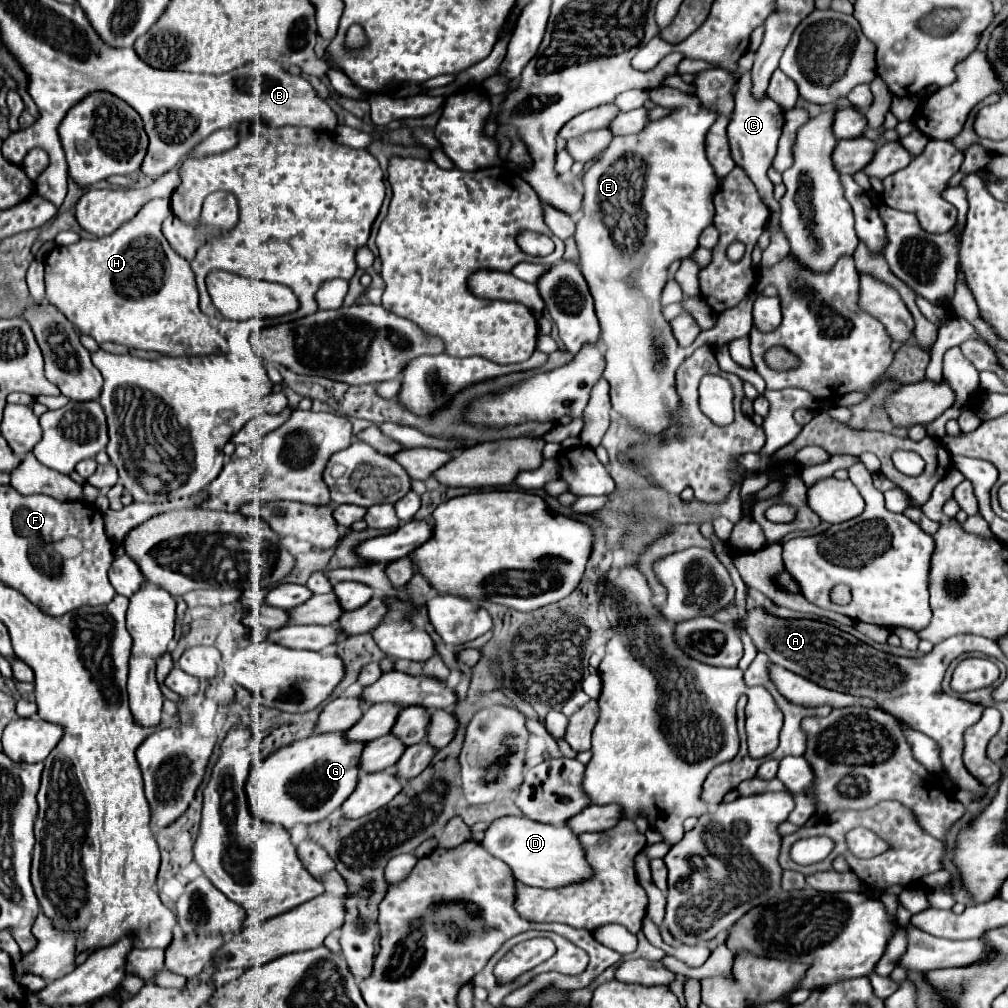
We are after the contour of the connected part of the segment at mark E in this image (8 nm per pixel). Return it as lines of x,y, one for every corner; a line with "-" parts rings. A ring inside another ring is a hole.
672,87
652,89
650,99
654,105
670,109
670,115
646,123
640,133
614,137
600,159
584,173
584,215
576,225
574,239
580,251
580,267
586,275
602,327
602,341
606,345
604,379
610,383
612,407
628,425
642,429
646,435
656,435
672,423
670,411
678,407
678,395
674,391
674,373
678,365
704,343
718,347
734,337
746,337
752,325
754,301
752,295
746,295
736,307
720,313
722,321
710,330
702,330
695,340
695,347
682,349
674,343
670,325
660,315
660,291
668,281
668,265
676,259
686,259
696,251
700,233
712,225
712,197
720,187
720,179
706,159
704,139
718,115
714,107
702,107
698,97
680,93

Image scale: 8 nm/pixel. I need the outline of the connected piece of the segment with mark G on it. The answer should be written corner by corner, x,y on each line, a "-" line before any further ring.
326,733
326,735
312,735
300,741
294,741
288,747
282,747
278,753
268,757
260,767
252,767
246,795
254,817
266,823
278,823
286,829
292,829
296,823
312,825
326,819
334,809
338,809
348,795
356,787
358,777
358,751
362,751
362,743
350,743
344,739
344,733

